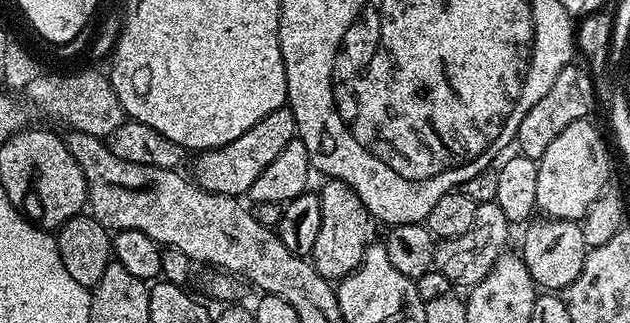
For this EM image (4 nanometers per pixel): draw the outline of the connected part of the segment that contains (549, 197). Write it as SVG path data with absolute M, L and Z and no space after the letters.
M584 119L569 123L569 127L545 147L545 155L537 159L537 164L536 210L547 219L582 222L583 216L608 188L613 158L598 127L591 119Z

